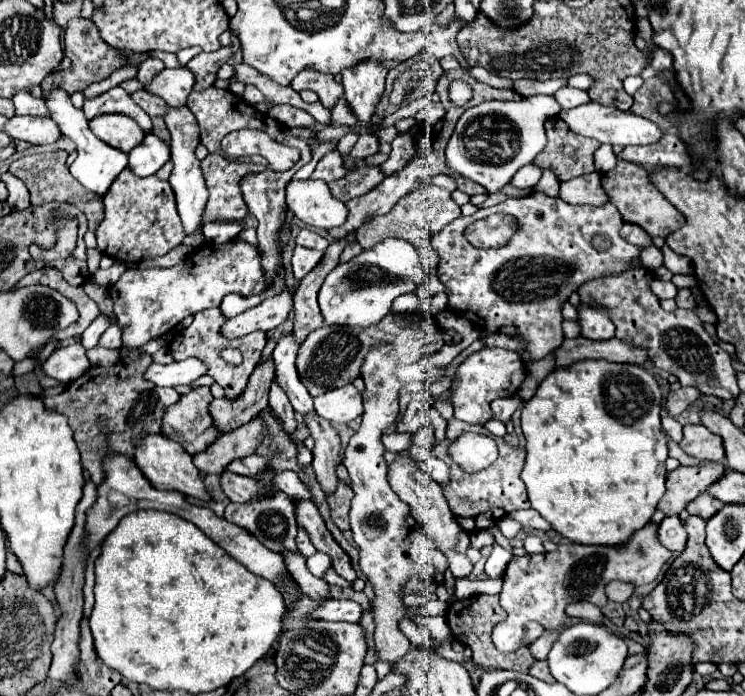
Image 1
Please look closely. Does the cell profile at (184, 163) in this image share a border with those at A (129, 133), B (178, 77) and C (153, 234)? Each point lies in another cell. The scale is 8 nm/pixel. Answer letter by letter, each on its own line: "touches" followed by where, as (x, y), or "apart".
A: apart
B: touches (178, 107)
C: touches (176, 207)

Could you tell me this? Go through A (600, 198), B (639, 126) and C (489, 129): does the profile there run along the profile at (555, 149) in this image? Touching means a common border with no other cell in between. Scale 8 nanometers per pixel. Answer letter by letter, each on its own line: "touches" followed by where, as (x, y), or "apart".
A: touches (577, 176)
B: touches (576, 132)
C: touches (542, 148)

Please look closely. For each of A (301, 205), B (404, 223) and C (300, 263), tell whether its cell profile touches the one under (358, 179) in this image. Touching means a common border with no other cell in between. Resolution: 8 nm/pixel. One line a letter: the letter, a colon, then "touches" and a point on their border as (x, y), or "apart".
A: touches (334, 196)
B: apart
C: apart

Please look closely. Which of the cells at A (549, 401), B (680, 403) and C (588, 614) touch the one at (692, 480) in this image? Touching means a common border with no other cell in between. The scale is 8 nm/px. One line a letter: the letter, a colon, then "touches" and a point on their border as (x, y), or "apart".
A: touches (664, 492)
B: apart
C: apart

